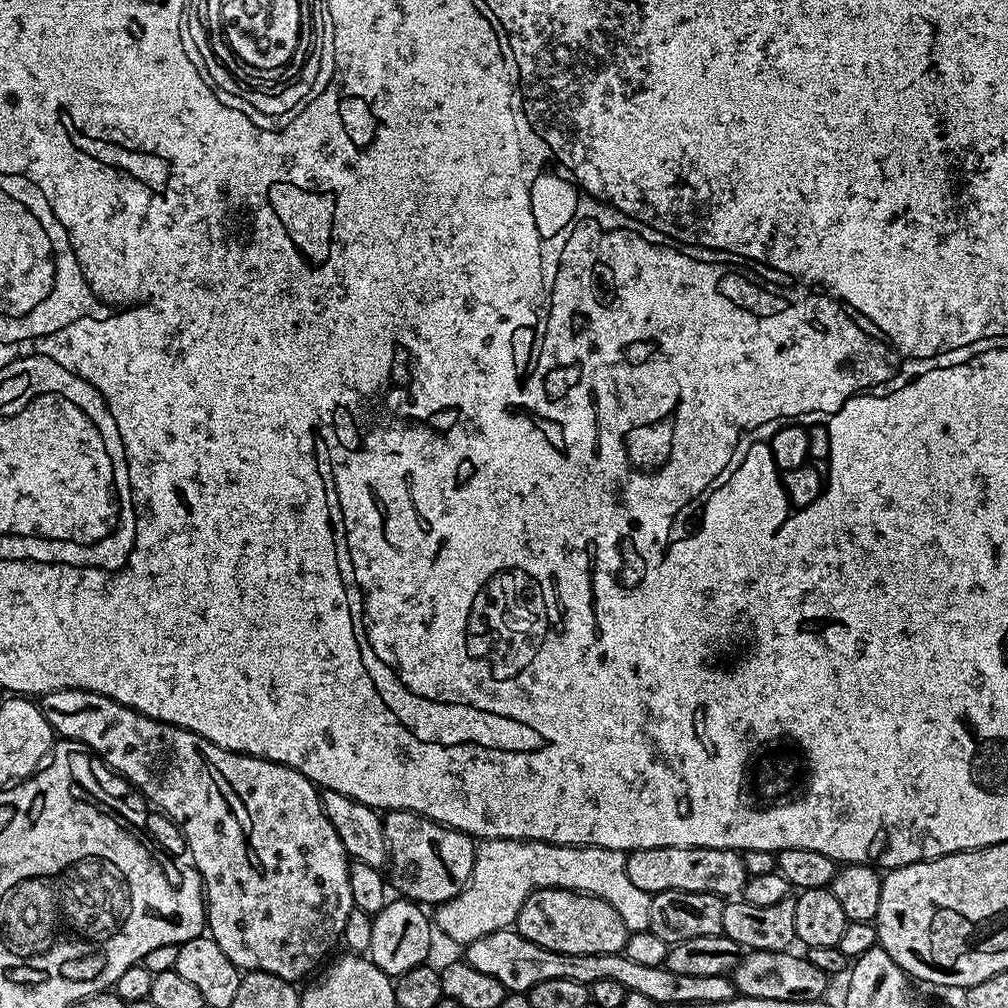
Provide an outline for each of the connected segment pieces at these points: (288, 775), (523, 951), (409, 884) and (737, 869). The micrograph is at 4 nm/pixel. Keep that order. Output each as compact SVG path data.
M63 688L47 692L45 696L39 697L38 703L44 712L46 722L50 722L52 731L57 737L65 740L77 740L89 752L95 752L116 775L124 777L153 809L161 808L180 827L180 832L184 835L183 843L187 845L194 866L200 872L200 879L204 881L207 935L211 936L214 942L218 942L218 946L222 946L222 954L226 954L226 958L230 958L230 962L234 962L236 968L249 972L265 972L266 974L274 974L283 980L300 982L300 979L335 944L341 943L346 918L350 918L353 910L350 882L348 881L350 858L342 846L342 838L338 838L334 826L330 826L330 818L326 818L326 814L322 810L320 792L311 780L307 780L302 774L298 774L298 770L285 764L275 764L262 758L243 756L237 752L222 750L222 746L214 746L214 742L202 738L202 734L194 734L185 728L155 720L146 714L135 712L133 708L122 706L102 694L94 694L77 688Z
M503 928L494 934L486 934L486 938L478 938L470 942L463 949L463 959L474 970L479 970L481 974L490 974L490 978L498 978L502 986L508 992L522 992L527 994L538 982L546 982L546 978L570 978L574 982L582 982L591 986L594 982L599 982L602 978L611 978L614 982L622 982L628 991L643 994L646 998L651 998L657 1006L664 1004L704 1004L710 1006L714 1002L726 1002L735 1000L738 993L727 975L683 975L676 974L665 966L642 966L638 962L630 962L621 953L614 954L558 954L554 950L546 950L526 938L522 938L519 932Z
M398 810L388 812L384 816L384 833L388 843L388 864L392 868L390 872L390 884L396 888L401 897L411 900L421 906L439 906L445 904L450 898L462 894L462 890L470 882L470 874L474 870L476 861L477 841L468 836L465 832L459 832L453 828L448 828L444 824L434 822L425 816L419 816L417 812L407 812Z
M655 848L627 853L626 874L634 886L650 893L666 890L694 890L721 898L736 898L743 893L749 878L744 857L735 848Z

